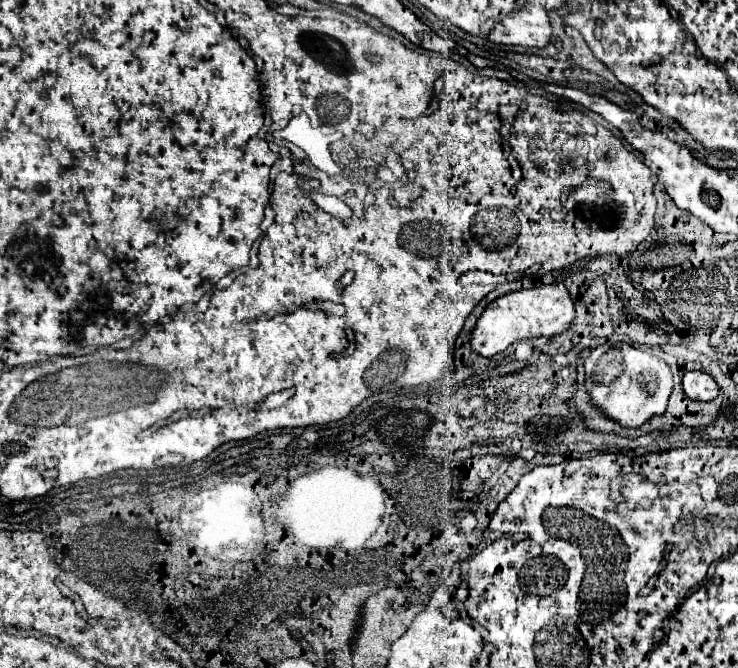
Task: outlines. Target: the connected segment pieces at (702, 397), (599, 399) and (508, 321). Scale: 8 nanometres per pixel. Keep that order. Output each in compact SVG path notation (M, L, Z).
M700 370L686 372L682 378L682 388L690 400L698 400L698 402L710 402L720 394L716 380L708 372L700 372Z
M598 346L586 358L584 368L586 368L586 386L592 394L592 400L608 416L620 420L624 426L640 426L654 414L662 414L666 410L674 380L672 370L664 360L640 352L632 346L624 348Z
M564 282L544 284L530 290L518 290L518 292L500 296L488 304L476 328L472 330L472 348L482 356L492 358L504 352L510 344L518 340L538 338L538 336L544 336L544 338L558 336L570 328L574 318L576 318L574 300L570 298Z

